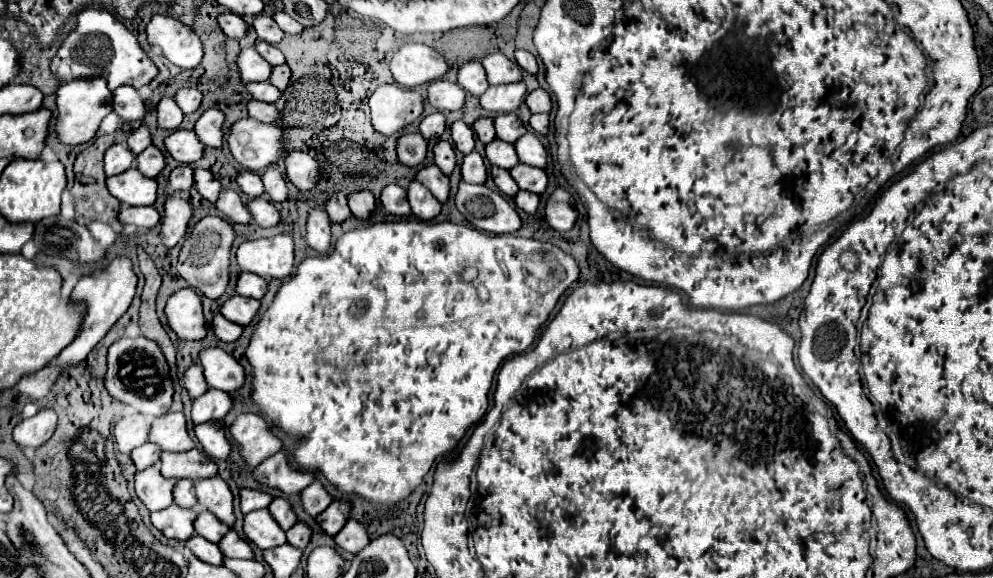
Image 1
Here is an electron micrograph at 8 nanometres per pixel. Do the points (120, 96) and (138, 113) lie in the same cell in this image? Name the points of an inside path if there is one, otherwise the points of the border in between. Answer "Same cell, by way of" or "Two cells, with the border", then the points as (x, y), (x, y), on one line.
Same cell, by way of (134, 109)

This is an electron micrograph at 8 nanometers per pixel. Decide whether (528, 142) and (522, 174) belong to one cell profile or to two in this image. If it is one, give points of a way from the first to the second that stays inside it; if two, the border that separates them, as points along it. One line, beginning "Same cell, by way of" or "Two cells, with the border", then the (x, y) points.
Two cells, with the border (519, 162), (525, 163), (526, 165), (531, 165), (532, 167), (544, 168)

